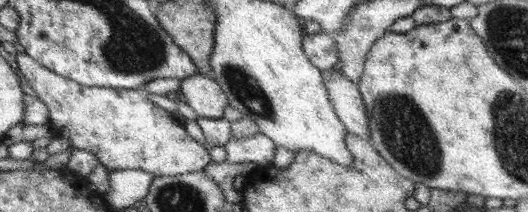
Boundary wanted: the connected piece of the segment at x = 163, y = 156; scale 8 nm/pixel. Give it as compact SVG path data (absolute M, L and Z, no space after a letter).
M27 53L16 56L19 72L25 76L31 88L37 93L39 100L48 106L52 135L63 138L67 145L86 150L96 156L108 171L112 170L142 170L153 176L171 176L189 172L199 172L212 162L209 147L195 141L173 117L173 114L155 105L140 90L127 90L81 86L47 70L42 64L33 60Z

